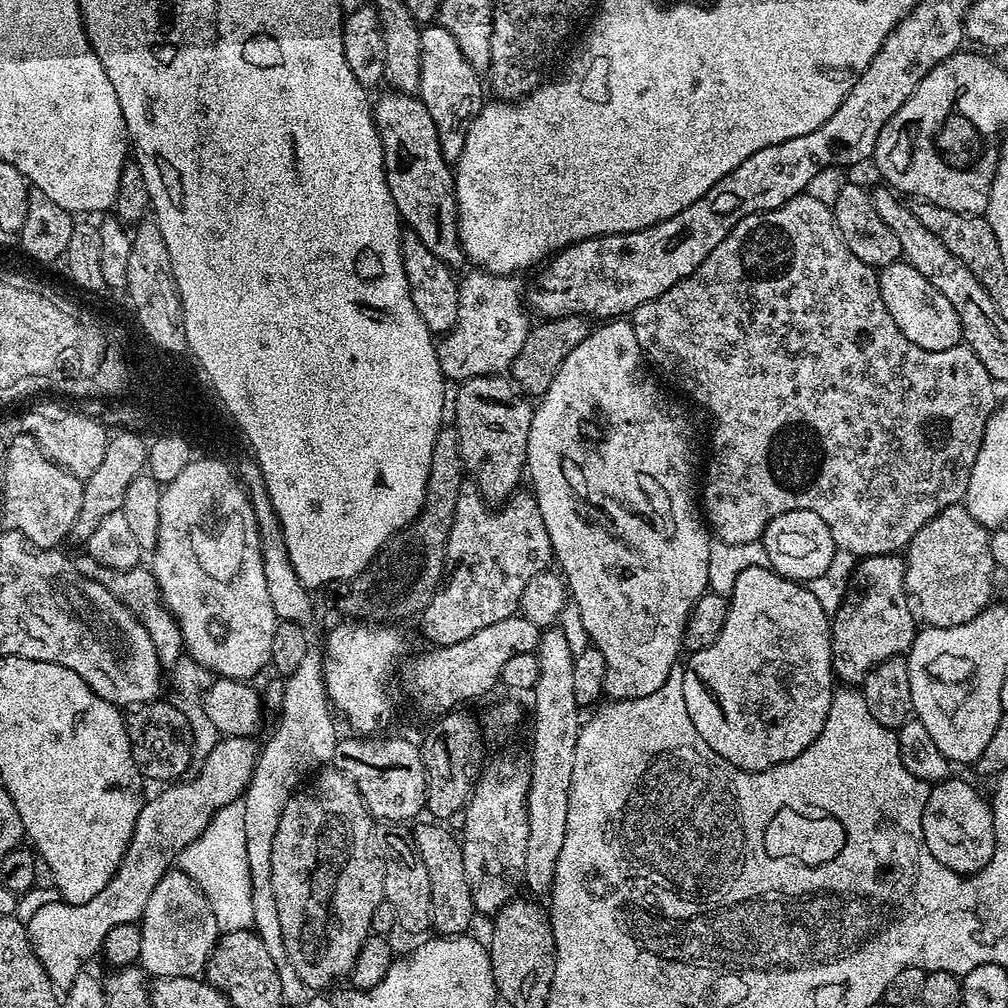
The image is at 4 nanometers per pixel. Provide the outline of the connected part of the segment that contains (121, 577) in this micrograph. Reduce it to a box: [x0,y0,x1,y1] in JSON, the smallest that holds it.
[73,552,184,668]

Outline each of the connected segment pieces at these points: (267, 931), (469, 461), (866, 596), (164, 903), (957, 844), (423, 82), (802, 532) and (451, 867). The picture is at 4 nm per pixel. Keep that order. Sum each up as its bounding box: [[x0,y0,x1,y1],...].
[[242,646,340,973],[454,374,534,506],[832,554,918,684],[138,870,222,978],[922,778,996,876],[418,22,486,162],[762,510,837,582],[410,822,474,936]]

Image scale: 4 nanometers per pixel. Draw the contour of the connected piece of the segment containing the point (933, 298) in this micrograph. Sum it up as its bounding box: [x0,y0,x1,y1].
[878,262,964,352]

